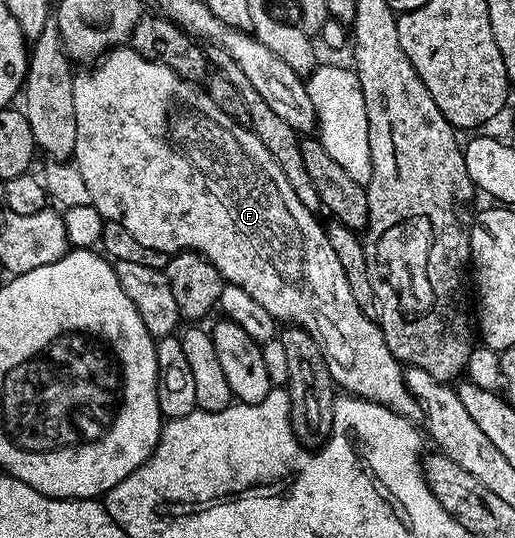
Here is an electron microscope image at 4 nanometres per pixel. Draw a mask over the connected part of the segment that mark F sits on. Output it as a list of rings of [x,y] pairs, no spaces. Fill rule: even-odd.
[[[114,48],[100,59],[99,64],[92,68],[85,68],[82,72],[74,73],[73,87],[75,88],[75,152],[72,161],[79,168],[79,176],[83,176],[83,184],[87,184],[87,192],[91,192],[91,203],[96,208],[105,222],[118,222],[139,240],[139,244],[146,248],[159,248],[159,252],[167,255],[178,254],[181,250],[193,250],[196,254],[204,256],[230,286],[243,288],[247,296],[252,296],[278,323],[301,326],[309,331],[309,335],[317,341],[323,356],[327,360],[327,368],[331,372],[334,383],[341,386],[346,395],[354,398],[366,398],[372,402],[378,402],[384,406],[390,406],[396,414],[402,414],[404,418],[417,420],[422,417],[421,403],[414,398],[413,393],[405,383],[405,370],[402,363],[387,348],[387,340],[383,336],[380,326],[374,319],[366,316],[355,304],[351,297],[351,288],[347,288],[347,276],[343,276],[343,268],[331,248],[331,240],[327,240],[325,226],[317,223],[318,215],[312,210],[303,208],[299,196],[287,184],[287,176],[279,168],[279,164],[263,148],[260,140],[253,135],[248,126],[240,126],[227,112],[222,112],[211,100],[211,96],[198,83],[188,82],[186,78],[180,78],[167,64],[158,62],[155,58],[145,58],[138,50],[132,48]]]

